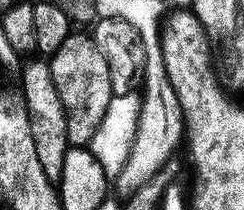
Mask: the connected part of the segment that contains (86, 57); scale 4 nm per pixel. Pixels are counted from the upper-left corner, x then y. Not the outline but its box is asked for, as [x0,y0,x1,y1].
[50,34,114,146]

